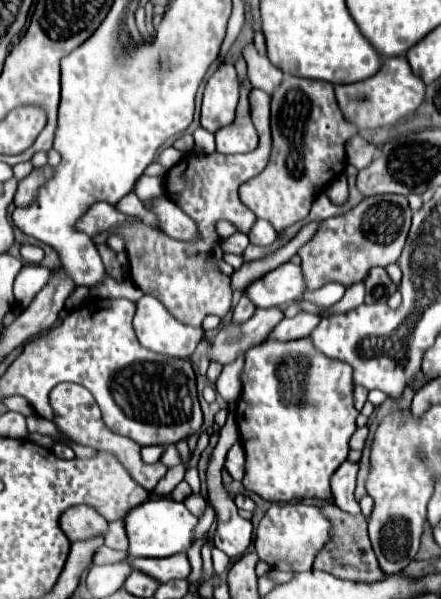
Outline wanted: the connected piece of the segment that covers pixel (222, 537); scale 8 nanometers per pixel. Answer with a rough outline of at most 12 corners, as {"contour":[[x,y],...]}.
{"contour":[[228,416],[208,464],[208,502],[218,514],[214,544],[240,558],[252,542],[252,522],[222,486],[226,452],[240,440]]}

